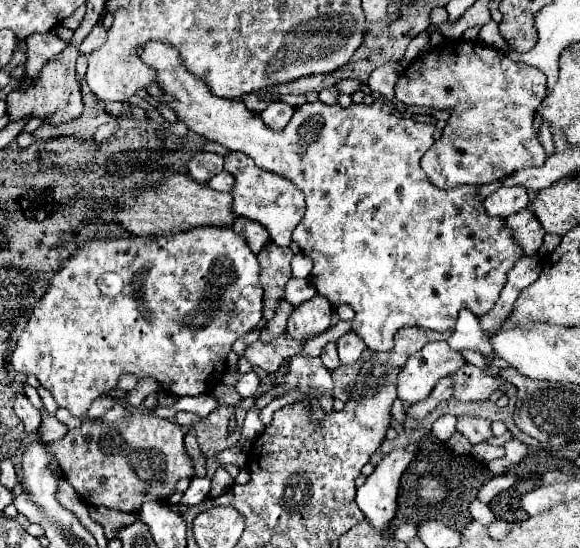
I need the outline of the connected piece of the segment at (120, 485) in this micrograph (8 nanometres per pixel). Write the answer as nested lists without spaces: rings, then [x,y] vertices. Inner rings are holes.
[[[115,404],[103,418],[95,420],[71,416],[65,408],[59,408],[55,416],[59,422],[67,426],[67,434],[55,444],[49,444],[49,450],[57,454],[59,466],[65,470],[65,480],[75,488],[81,500],[91,506],[105,506],[123,512],[139,512],[143,502],[167,500],[175,492],[177,480],[193,476],[193,464],[183,448],[183,430],[175,422],[133,412],[123,408],[121,404]]]

